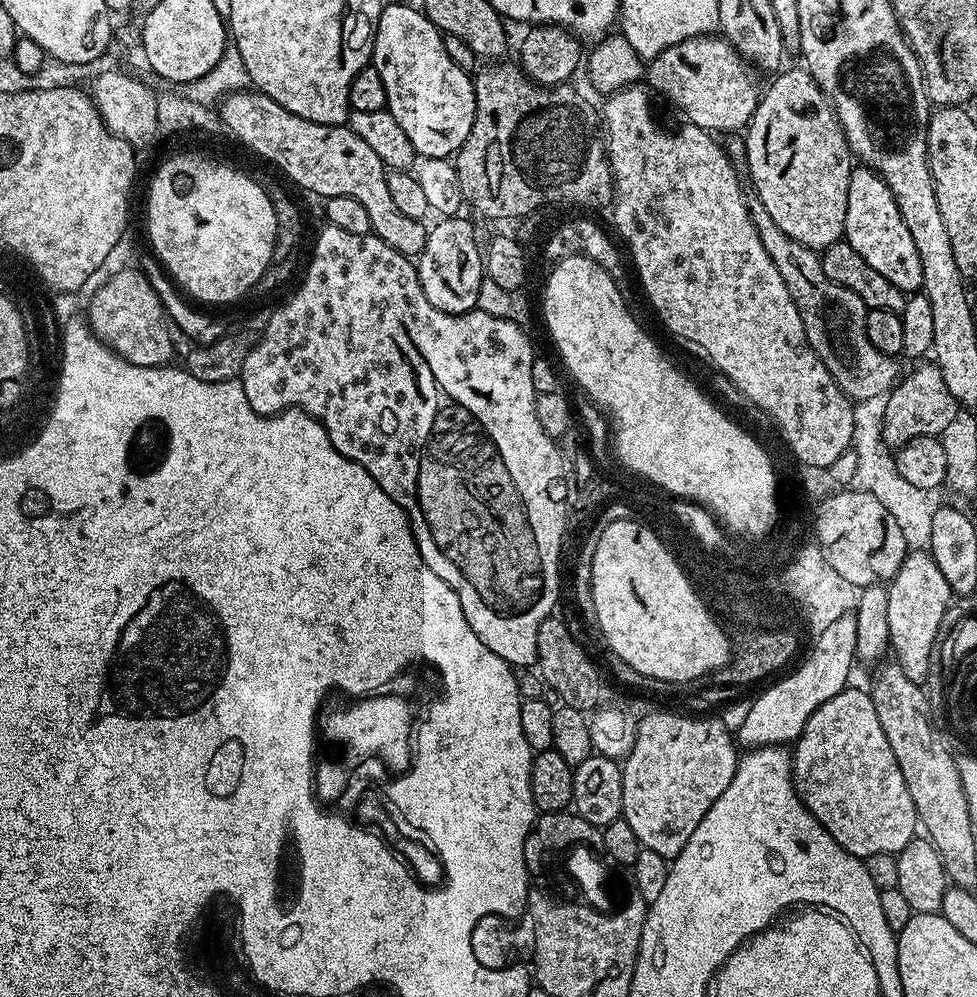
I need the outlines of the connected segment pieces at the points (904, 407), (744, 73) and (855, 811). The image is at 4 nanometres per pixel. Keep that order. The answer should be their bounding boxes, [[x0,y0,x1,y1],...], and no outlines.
[[884,362,958,450],[646,34,762,134],[792,687,917,858]]

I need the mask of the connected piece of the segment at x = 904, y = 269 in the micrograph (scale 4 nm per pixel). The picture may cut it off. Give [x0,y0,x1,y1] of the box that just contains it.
[843,166,922,294]

